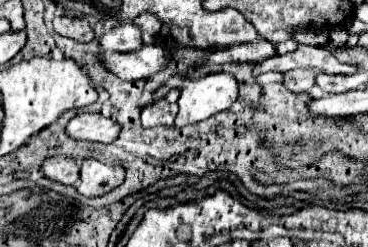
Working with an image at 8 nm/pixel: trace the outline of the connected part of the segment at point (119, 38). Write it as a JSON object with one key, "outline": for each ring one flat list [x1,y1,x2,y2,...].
{"outline":[[121,23,113,27,109,33,105,33,99,39,99,43,105,51,121,51,121,53,137,51,137,47,143,45,141,27,137,27,135,23]]}

